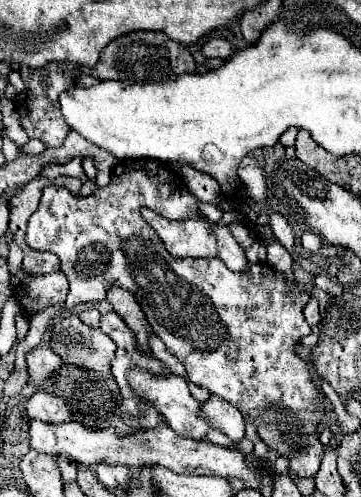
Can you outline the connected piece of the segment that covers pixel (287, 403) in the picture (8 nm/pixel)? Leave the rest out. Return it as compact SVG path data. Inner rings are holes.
M121 160L117 164L117 168L113 168L111 172L111 182L109 186L105 188L93 188L93 194L87 196L87 198L77 198L73 194L69 194L69 190L61 188L61 186L47 186L43 196L41 196L41 204L37 208L37 212L29 218L29 226L27 226L27 244L33 248L33 250L41 250L41 252L51 252L59 258L61 262L61 272L69 272L67 278L69 278L69 294L67 294L67 300L65 300L65 308L71 310L73 306L77 304L83 304L83 302L99 302L99 300L105 300L105 294L111 286L119 286L119 288L125 288L129 290L133 296L137 296L137 302L141 306L141 310L145 312L147 316L147 322L151 324L153 332L165 342L167 350L171 354L175 354L179 358L181 364L185 364L187 368L187 380L191 380L193 384L197 386L203 386L207 388L211 394L231 402L233 406L237 406L243 414L251 414L253 420L255 420L255 426L257 426L257 434L259 438L273 450L277 450L279 454L287 456L291 460L291 470L301 476L301 478L309 478L309 476L315 476L317 470L319 470L319 462L323 458L323 444L319 442L319 434L321 430L325 428L325 424L329 422L331 414L333 414L333 408L331 408L331 402L319 392L319 388L315 386L315 382L311 380L311 372L309 372L309 362L303 362L297 354L297 348L301 344L301 338L311 334L311 328L309 324L305 322L303 318L303 306L309 302L309 294L307 292L301 292L297 286L293 286L293 290L289 290L289 286L285 284L285 278L283 274L279 274L273 266L269 266L267 262L263 264L251 264L249 272L229 272L229 268L225 268L225 264L217 258L211 258L211 260L199 260L199 262L193 262L193 260L187 260L187 258L173 258L163 242L159 240L159 236L153 232L151 226L147 226L147 222L143 220L141 216L141 208L149 208L157 214L161 214L163 218L167 220L187 220L191 216L203 216L201 210L199 210L199 200L187 190L187 186L183 184L181 176L177 172L173 172L167 164L163 162L157 162L157 160Z

